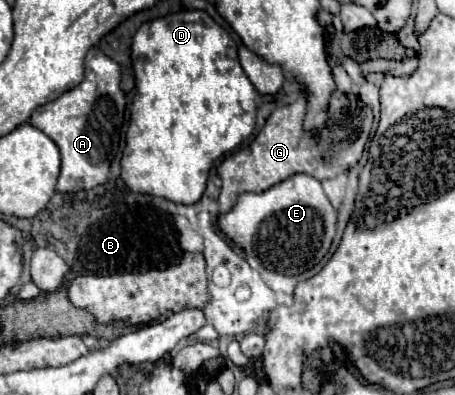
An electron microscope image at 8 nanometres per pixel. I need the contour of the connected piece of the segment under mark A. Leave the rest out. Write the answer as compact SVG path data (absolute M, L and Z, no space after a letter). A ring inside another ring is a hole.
M92 47L88 51L84 65L86 65L84 81L78 87L66 91L56 101L42 105L30 117L30 125L40 129L42 133L46 133L60 149L62 167L60 167L58 183L56 183L58 193L88 191L98 185L104 185L108 181L112 159L118 151L118 141L120 141L120 131L122 131L122 121L124 121L124 107L126 107L126 97L120 89L120 67L110 57L106 57L98 47Z

